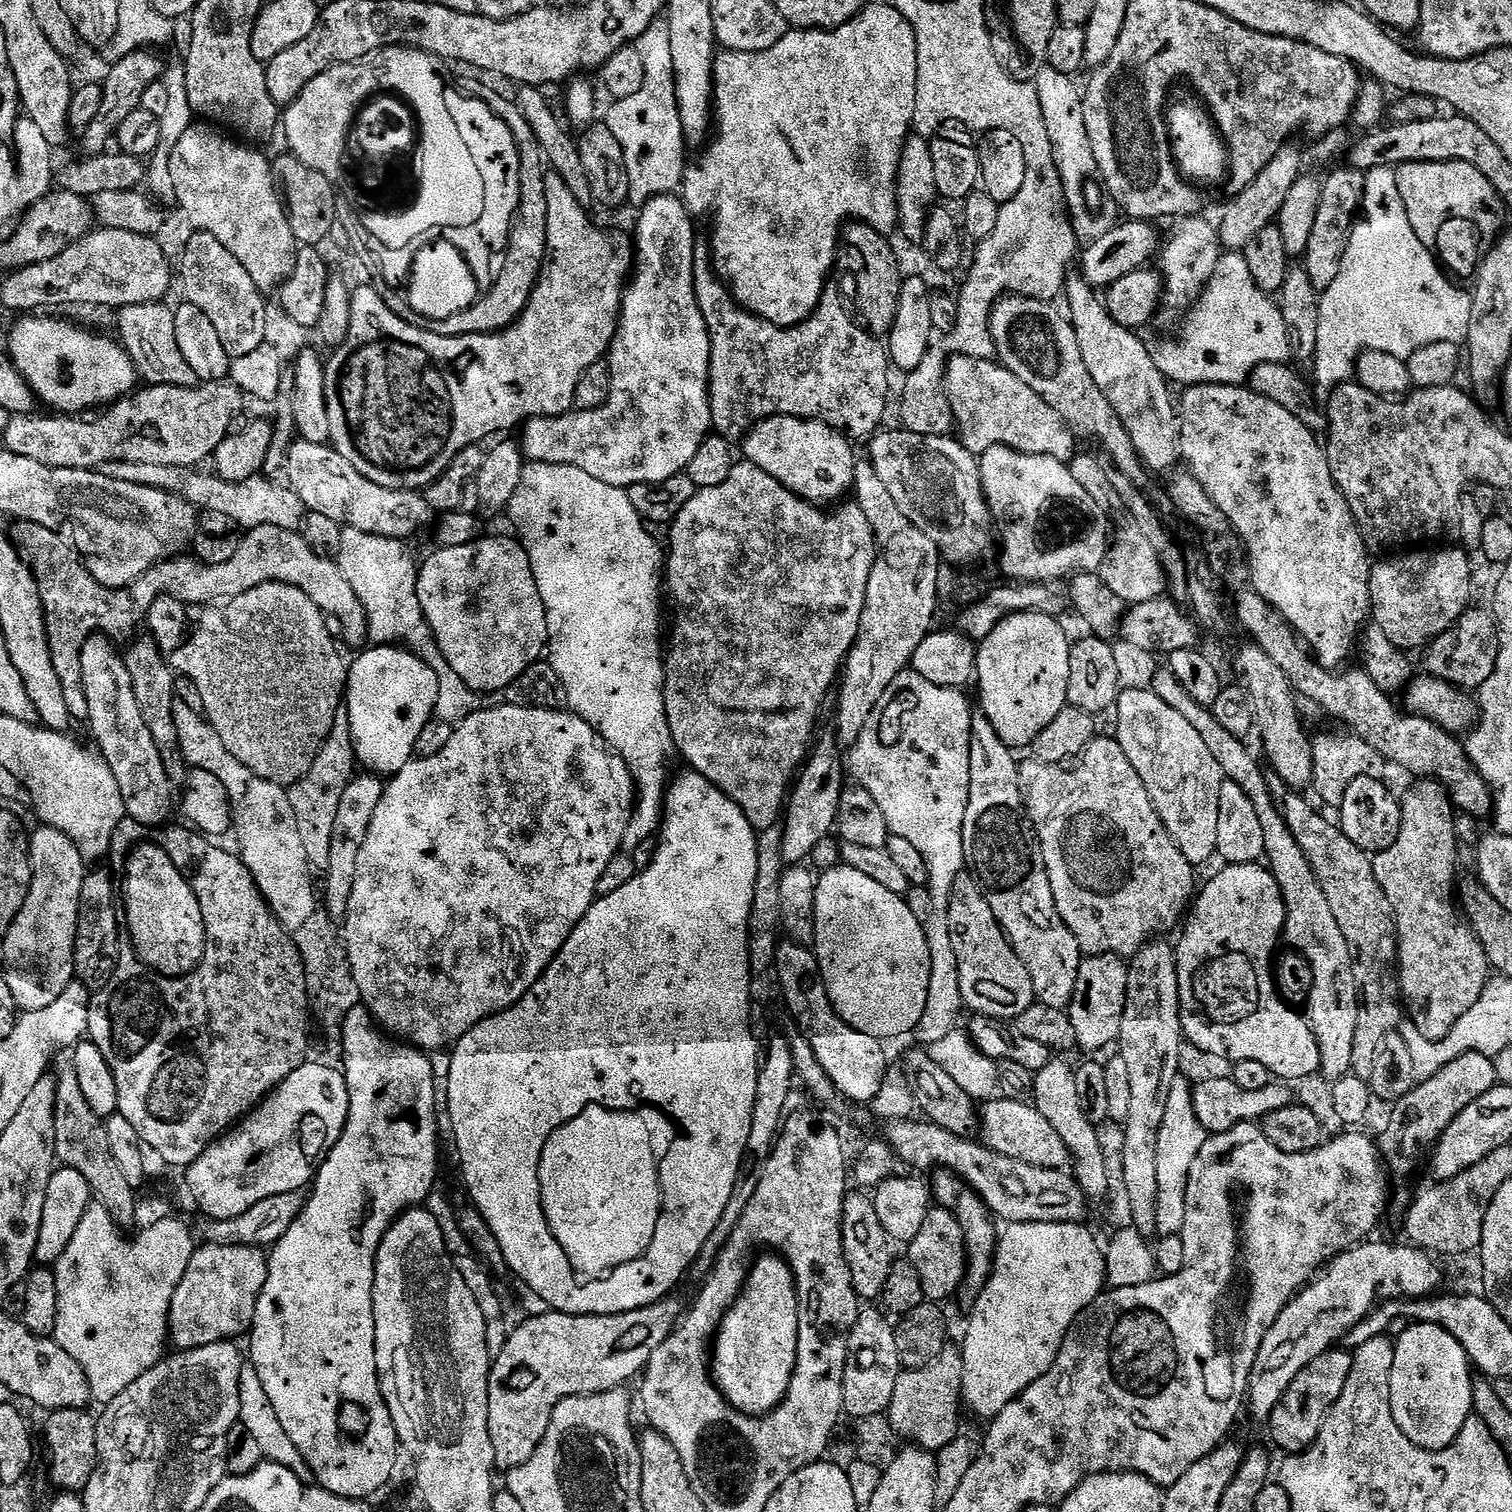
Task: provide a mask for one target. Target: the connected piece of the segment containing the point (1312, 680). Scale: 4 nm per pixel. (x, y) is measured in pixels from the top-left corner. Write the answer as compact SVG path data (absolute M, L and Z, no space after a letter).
M1240 590L1237 592L1240 593L1236 596L1235 621L1237 618L1241 626L1256 639L1253 640L1255 647L1266 650L1266 654L1270 654L1270 659L1281 668L1282 674L1286 674L1286 678L1292 684L1293 689L1303 699L1305 696L1306 699L1321 704L1332 715L1338 716L1348 724L1353 724L1356 727L1353 728L1355 735L1361 736L1367 744L1374 746L1374 750L1378 750L1378 754L1382 754L1397 769L1403 770L1405 773L1407 773L1406 771L1413 772L1413 777L1416 778L1431 778L1440 781L1448 789L1453 805L1461 813L1464 811L1468 816L1484 816L1487 812L1489 815L1493 811L1491 788L1482 778L1479 770L1472 765L1472 760L1468 756L1465 745L1461 741L1459 744L1456 741L1459 739L1453 733L1442 730L1442 726L1430 722L1425 716L1417 716L1416 713L1405 710L1401 705L1400 709L1392 701L1395 699L1389 693L1378 690L1378 686L1374 686L1374 678L1370 678L1370 674L1366 674L1363 667L1355 666L1356 668L1350 669L1349 672L1344 672L1345 670L1333 670L1317 664L1315 656L1306 647L1304 641L1296 635L1296 631L1286 622L1286 618L1274 605L1264 600L1262 594L1255 590Z

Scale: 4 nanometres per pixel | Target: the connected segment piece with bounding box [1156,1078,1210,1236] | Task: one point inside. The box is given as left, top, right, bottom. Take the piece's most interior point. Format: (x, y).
(1181, 1139)

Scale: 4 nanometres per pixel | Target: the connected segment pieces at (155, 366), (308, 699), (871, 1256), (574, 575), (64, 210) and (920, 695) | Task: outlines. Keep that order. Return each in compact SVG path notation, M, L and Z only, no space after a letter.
M157 302L155 304L131 304L130 306L126 306L125 308L119 309L118 316L120 316L120 333L118 333L118 339L121 344L123 344L124 348L127 349L128 353L130 354L133 361L136 363L137 371L141 377L144 376L149 385L153 384L174 384L180 386L186 386L187 388L194 388L198 383L197 376L190 368L190 363L186 362L186 358L183 357L182 349L178 346L178 339L177 339L177 331L175 330L175 314L171 307L167 308L167 303L164 302Z
M273 582L258 586L254 590L246 590L227 602L220 602L209 607L205 612L208 613L201 618L197 628L195 625L191 629L184 645L177 652L171 653L170 663L173 669L183 679L185 676L196 687L196 692L200 695L201 705L199 704L199 707L202 709L203 715L214 726L218 738L222 738L222 742L226 742L226 750L230 750L230 754L234 754L234 758L238 758L238 762L242 762L250 770L254 770L254 774L267 780L273 780L275 784L285 786L295 784L296 781L305 776L310 770L310 766L314 764L314 758L320 747L323 746L325 738L330 734L330 730L334 726L334 718L346 700L349 665L346 660L344 664L339 650L336 649L337 637L328 629L328 621L324 611L305 592L298 590L292 584Z
M852 1190L844 1197L842 1206L843 1256L850 1269L851 1282L856 1295L866 1302L881 1299L887 1274L894 1263L894 1257L888 1247L890 1241L886 1230L882 1230L882 1221L874 1210L872 1196L864 1190Z
M528 462L524 465L522 482L518 482L518 490L514 490L514 498L509 502L507 515L512 515L512 524L516 527L515 535L520 545L530 558L530 566L534 570L534 582L538 582L538 594L542 594L542 602L546 606L546 622L548 623L547 659L558 670L558 678L562 678L562 686L566 686L567 707L584 719L588 725L600 733L609 748L626 762L636 786L636 803L634 811L628 818L624 831L625 849L637 848L642 842L653 839L659 833L664 818L664 797L670 783L668 776L668 759L674 756L674 745L670 726L664 709L664 660L662 659L662 644L660 648L660 592L662 596L662 573L666 568L666 552L651 536L649 525L634 510L627 491L615 488L606 482L598 482L586 470L578 470L578 466L569 464L537 464Z
M63 190L53 191L42 197L24 213L15 225L16 233L4 248L4 260L13 269L23 268L26 264L46 262L46 258L58 258L66 246L78 242L85 234L93 231L94 213L87 196L79 196Z
M914 671L900 672L898 678L886 686L886 694L878 698L878 706L874 706L870 718L866 718L866 726L862 726L858 742L851 745L849 752L852 753L846 756L851 777L874 794L874 802L878 802L886 818L889 833L912 843L921 852L928 870L927 886L932 899L932 913L924 924L924 933L930 950L930 994L926 994L926 1010L922 1010L922 1018L914 1033L915 1039L920 1039L917 1041L924 1046L930 1046L938 1042L938 1038L946 1038L946 1034L953 1032L957 1027L960 1008L965 1007L962 986L958 982L958 958L954 954L954 942L950 942L948 925L948 899L954 878L961 876L966 868L962 822L970 798L970 742L974 708L968 705L964 695L959 688L934 686L934 682L928 682Z

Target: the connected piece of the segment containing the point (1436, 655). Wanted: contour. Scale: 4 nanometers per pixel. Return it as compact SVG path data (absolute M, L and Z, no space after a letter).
M1469 606L1464 613L1462 613L1457 620L1453 622L1450 627L1445 630L1442 634L1438 634L1435 638L1430 641L1427 645L1426 653L1428 652L1428 657L1425 658L1424 664L1429 673L1434 676L1438 676L1443 680L1455 684L1457 688L1461 690L1478 690L1482 686L1482 682L1486 682L1486 678L1490 678L1490 670L1494 670L1494 662L1498 660L1498 626L1496 625L1496 620L1492 617L1491 611L1487 607L1476 608L1477 606Z

